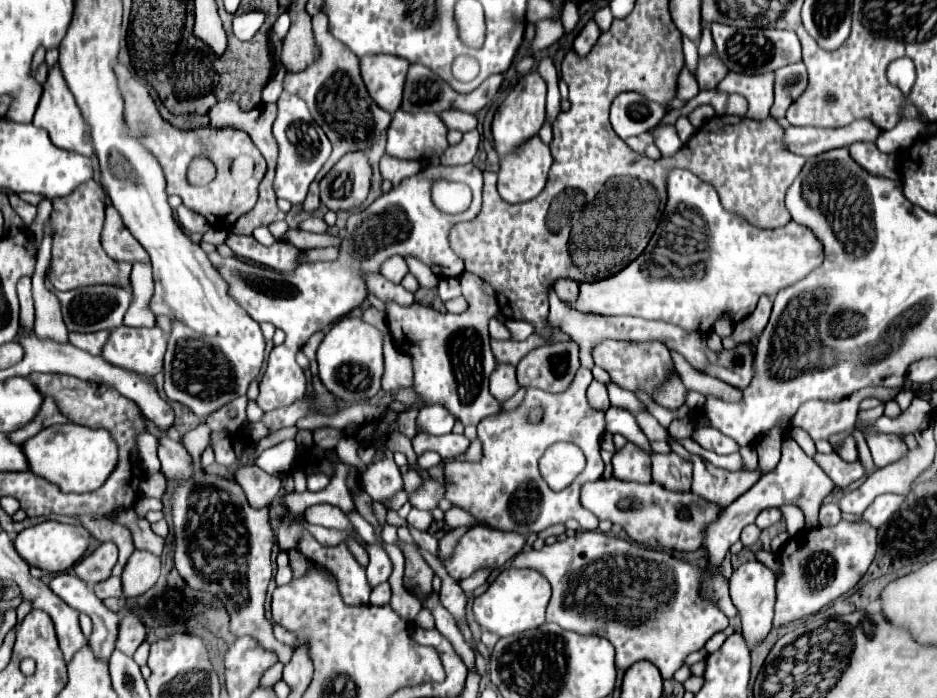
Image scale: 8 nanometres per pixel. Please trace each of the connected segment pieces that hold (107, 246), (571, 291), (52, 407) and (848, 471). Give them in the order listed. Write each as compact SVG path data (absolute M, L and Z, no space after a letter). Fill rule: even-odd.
M107 206L107 218L105 218L105 228L101 234L101 244L103 250L119 262L149 262L147 252L137 244L137 240L129 234L129 230L121 224L121 218L117 216L117 210L113 206Z
M559 280L553 288L555 288L557 296L559 296L565 304L577 302L577 296L579 296L579 284L577 284L575 280Z
M47 396L47 398L43 400L41 412L35 416L35 420L29 422L29 424L25 424L25 428L9 434L9 438L11 438L11 440L21 440L21 442L25 442L25 440L33 438L37 432L41 432L43 428L49 428L49 426L53 426L53 424L61 424L61 422L69 422L69 418L57 408L57 402L55 402L51 396Z
M815 454L815 462L823 468L823 472L835 482L835 486L845 488L849 482L861 478L865 474L865 466L861 462L845 462L839 454Z

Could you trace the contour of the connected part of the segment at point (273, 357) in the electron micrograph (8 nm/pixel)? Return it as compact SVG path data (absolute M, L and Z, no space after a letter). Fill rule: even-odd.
M439 164L427 168L415 176L405 178L397 188L379 196L363 212L349 216L341 254L335 262L305 262L293 274L273 272L265 266L257 266L235 256L223 258L217 252L209 252L211 264L223 276L229 288L229 296L257 322L269 322L275 328L281 328L287 338L281 346L275 346L267 360L267 370L259 384L257 404L261 410L271 412L275 408L287 408L299 402L305 396L305 374L297 364L295 356L305 346L311 334L331 326L335 320L359 306L367 296L367 286L361 278L361 272L379 272L383 260L393 254L399 256L417 256L433 268L439 278L453 278L463 272L463 260L449 246L449 232L461 220L473 220L481 210L481 186L483 172L475 164L446 167ZM445 179L451 182L467 184L473 190L471 206L461 214L441 212L431 198L433 182Z

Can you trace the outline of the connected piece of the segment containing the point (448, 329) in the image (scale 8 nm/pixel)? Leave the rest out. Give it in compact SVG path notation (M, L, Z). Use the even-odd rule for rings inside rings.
M463 272L460 278L460 284L461 284L462 294L466 298L466 301L469 303L469 310L467 310L467 312L463 312L463 314L449 314L449 312L447 312L447 314L443 314L443 312L439 312L439 310L435 310L435 308L431 308L431 306L423 306L423 304L417 304L417 302L415 302L414 300L414 295L413 295L413 302L411 302L411 306L401 306L401 304L397 304L397 302L393 302L393 300L391 300L391 302L385 302L385 312L387 312L387 326L389 326L391 334L393 334L393 328L391 328L391 326L395 326L395 334L393 334L393 336L397 338L397 348L399 348L401 352L409 354L409 356L411 356L411 360L413 360L413 372L415 372L415 378L413 378L413 390L415 390L415 394L417 394L417 402L421 402L423 406L431 406L431 404L437 404L437 406L443 406L443 408L447 408L447 410L449 410L449 412L451 412L451 414L453 414L455 418L459 418L459 420L461 420L463 424L477 424L477 422L479 422L479 420L483 420L485 416L491 416L493 412L501 412L501 408L499 408L499 402L497 402L497 400L495 400L495 398L493 398L493 396L489 394L489 376L493 374L493 370L495 370L495 366L497 366L497 360L495 360L495 356L493 356L493 350L491 350L491 344L489 344L489 340L491 340L491 338L489 338L489 330L487 330L487 326L489 326L489 320L491 320L491 318L493 318L493 316L495 316L495 314L499 312L499 308L497 308L497 302L495 302L495 300L489 300L489 296L485 296L485 294L481 292L481 278L479 278L479 276L473 276L473 274L469 274L469 272Z

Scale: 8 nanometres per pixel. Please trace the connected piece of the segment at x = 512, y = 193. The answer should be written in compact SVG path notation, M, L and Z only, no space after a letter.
M539 136L537 140L531 140L529 146L521 148L517 160L501 160L497 184L501 198L511 204L533 200L545 188L551 164L551 150Z

